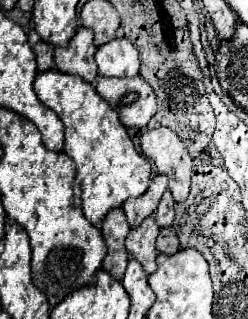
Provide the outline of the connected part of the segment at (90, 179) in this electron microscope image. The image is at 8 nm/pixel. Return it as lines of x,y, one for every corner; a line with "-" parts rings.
52,68
36,74
34,92
58,114
64,124
64,152
76,164
76,180
82,188
84,216
88,216
92,224
100,224
106,212
122,206
126,198
144,194
150,184
152,166
134,148
124,124
120,124
120,118
116,116
116,110
110,108
110,104
90,82

